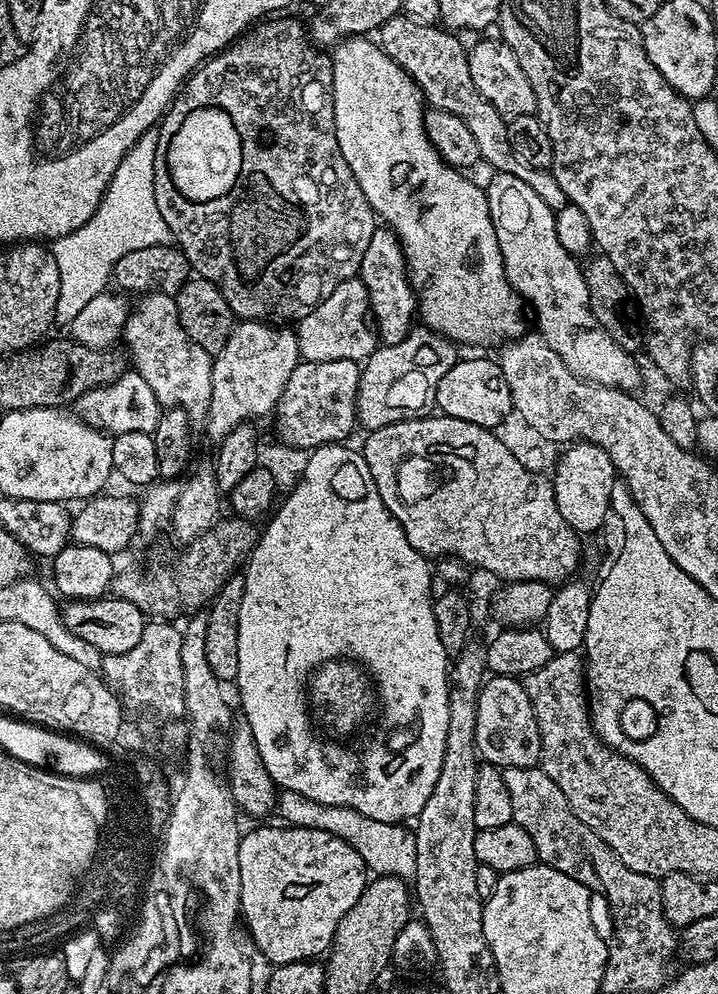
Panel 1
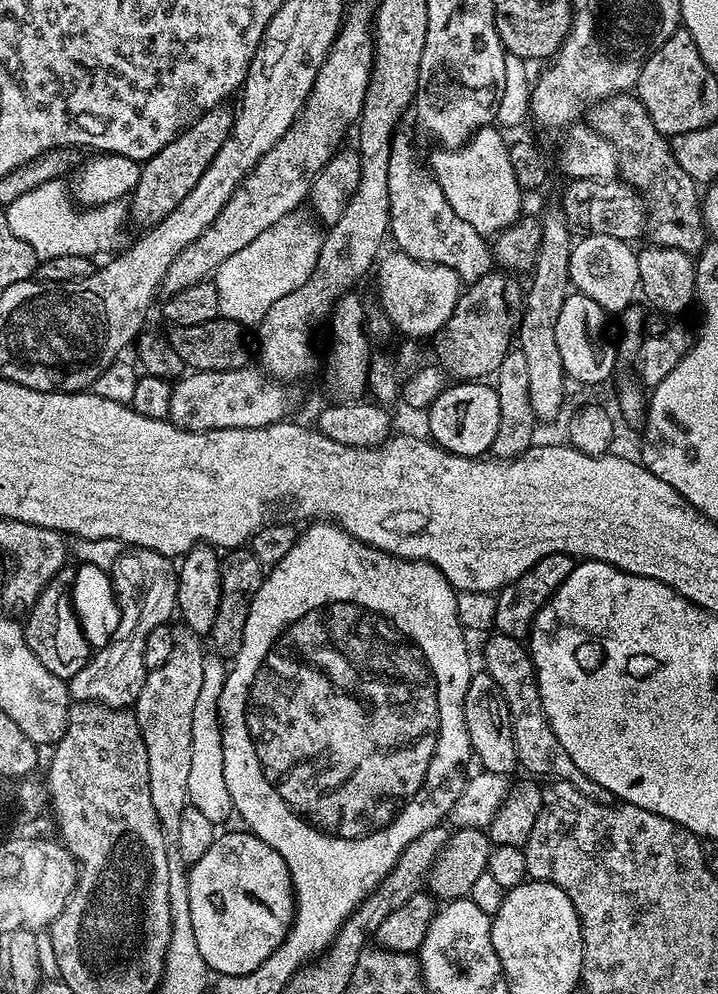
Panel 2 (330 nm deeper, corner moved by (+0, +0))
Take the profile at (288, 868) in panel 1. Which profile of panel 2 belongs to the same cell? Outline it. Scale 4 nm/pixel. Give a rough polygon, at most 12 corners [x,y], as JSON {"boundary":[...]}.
{"boundary":[[217,835],[188,872],[208,969],[245,976],[288,936],[274,846]]}

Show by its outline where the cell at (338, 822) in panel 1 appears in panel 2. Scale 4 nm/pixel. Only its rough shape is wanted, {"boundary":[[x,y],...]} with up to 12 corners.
{"boundary":[[208,654],[190,726],[188,804],[222,822],[234,809],[222,770],[225,657]]}

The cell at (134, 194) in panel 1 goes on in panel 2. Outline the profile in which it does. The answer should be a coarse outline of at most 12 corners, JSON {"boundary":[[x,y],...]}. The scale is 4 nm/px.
{"boundary":[[63,179],[8,204],[40,260],[117,247],[129,209],[77,207]]}

